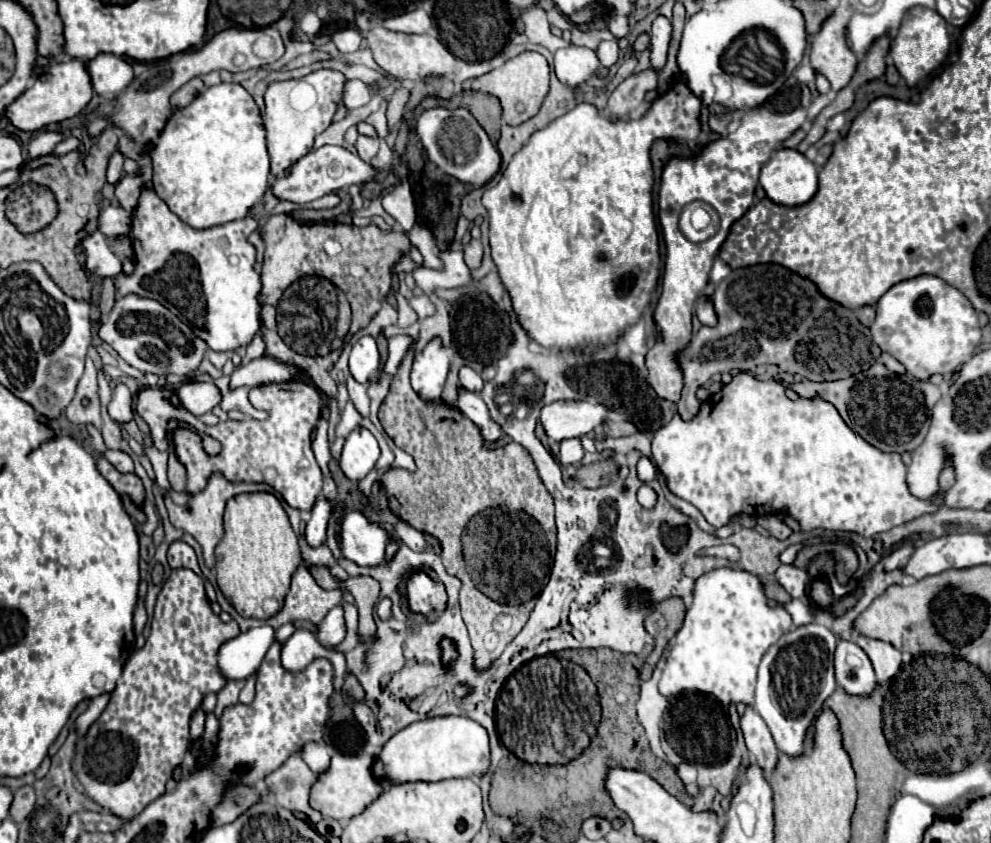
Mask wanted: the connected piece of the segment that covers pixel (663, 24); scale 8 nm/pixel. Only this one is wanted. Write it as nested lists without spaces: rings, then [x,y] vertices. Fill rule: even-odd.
[[[657,15],[651,27],[651,67],[663,69],[667,61],[667,47],[671,41],[671,21],[663,15]]]

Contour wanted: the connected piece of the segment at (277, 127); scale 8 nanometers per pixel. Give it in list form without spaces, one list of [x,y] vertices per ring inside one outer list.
[[[319,69],[303,79],[279,81],[269,85],[265,93],[265,129],[267,129],[267,149],[271,157],[271,175],[279,177],[287,173],[303,155],[313,149],[315,135],[323,133],[331,123],[337,107],[343,101],[345,75],[331,69]]]

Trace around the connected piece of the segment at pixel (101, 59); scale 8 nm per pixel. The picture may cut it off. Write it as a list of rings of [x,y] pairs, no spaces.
[[[111,53],[97,55],[93,61],[87,63],[87,69],[91,73],[93,89],[101,97],[121,93],[133,77],[131,65],[125,59]]]

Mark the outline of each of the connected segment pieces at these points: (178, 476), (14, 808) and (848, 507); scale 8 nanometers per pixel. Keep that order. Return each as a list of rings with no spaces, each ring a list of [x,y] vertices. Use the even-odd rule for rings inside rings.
[[[171,453],[171,457],[169,457],[169,481],[171,481],[171,487],[175,491],[179,491],[179,493],[185,491],[185,483],[187,483],[187,479],[185,479],[185,467],[175,457],[175,453]]]
[[[29,785],[19,787],[19,789],[13,793],[13,803],[11,803],[9,815],[13,817],[15,823],[21,823],[21,821],[25,821],[25,817],[31,813],[33,805],[35,805],[35,791],[33,791],[33,787],[29,787]]]
[[[737,373],[733,377],[733,381],[723,387],[723,397],[717,403],[705,401],[701,405],[701,411],[697,413],[697,417],[691,419],[689,423],[685,423],[679,415],[675,415],[669,425],[661,427],[655,433],[655,437],[653,437],[653,461],[655,461],[657,469],[665,475],[665,479],[669,483],[669,489],[677,497],[693,503],[705,515],[705,519],[713,527],[727,525],[729,519],[731,519],[731,515],[739,515],[739,513],[747,513],[747,515],[755,515],[755,517],[785,513],[785,515],[793,517],[795,521],[799,521],[803,533],[807,533],[811,529],[831,529],[831,531],[853,531],[853,533],[863,535],[863,537],[873,537],[877,533],[889,531],[891,527],[907,523],[907,521],[911,521],[915,517],[921,517],[925,513],[935,513],[937,507],[941,505],[943,493],[947,491],[947,487],[941,487],[941,493],[935,495],[931,501],[923,501],[923,499],[913,497],[909,493],[909,489],[907,489],[907,483],[905,483],[907,467],[901,461],[901,455],[897,455],[897,453],[883,453],[883,451],[875,449],[873,445],[867,445],[867,441],[863,441],[857,433],[853,433],[845,425],[845,421],[839,417],[837,409],[831,403],[823,401],[821,397],[813,397],[813,399],[799,397],[797,401],[791,401],[791,399],[787,399],[785,389],[779,383],[775,383],[775,381],[757,381],[751,375],[747,375],[747,373]]]

